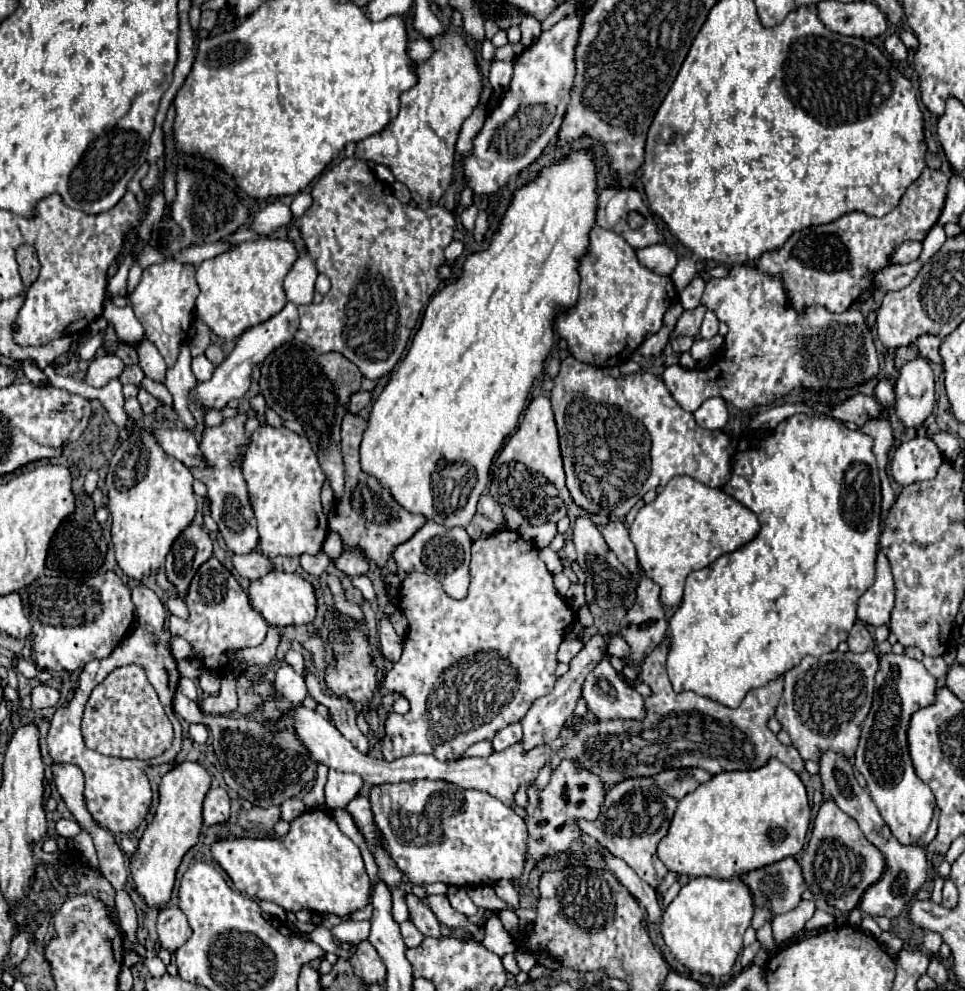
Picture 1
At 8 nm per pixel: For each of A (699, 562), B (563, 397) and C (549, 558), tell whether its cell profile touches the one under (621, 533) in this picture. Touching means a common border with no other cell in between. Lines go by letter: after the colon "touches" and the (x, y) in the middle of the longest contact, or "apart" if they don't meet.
A: touches (634, 547)
B: touches (617, 520)
C: apart

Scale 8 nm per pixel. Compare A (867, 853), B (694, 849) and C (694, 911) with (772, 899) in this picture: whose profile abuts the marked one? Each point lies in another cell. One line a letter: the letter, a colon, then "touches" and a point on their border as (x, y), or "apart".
A: touches (802, 875)
B: touches (767, 865)
C: touches (749, 890)

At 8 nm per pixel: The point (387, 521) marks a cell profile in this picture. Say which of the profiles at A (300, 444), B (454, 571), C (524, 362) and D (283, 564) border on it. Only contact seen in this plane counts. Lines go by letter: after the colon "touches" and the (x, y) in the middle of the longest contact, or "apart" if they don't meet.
A: touches (328, 523)
B: touches (408, 538)
C: touches (381, 484)
D: apart

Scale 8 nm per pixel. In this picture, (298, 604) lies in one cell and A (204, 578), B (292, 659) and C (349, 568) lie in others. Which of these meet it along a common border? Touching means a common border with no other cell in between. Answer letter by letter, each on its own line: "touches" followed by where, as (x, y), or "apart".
A: touches (256, 610)
B: apart
C: apart

